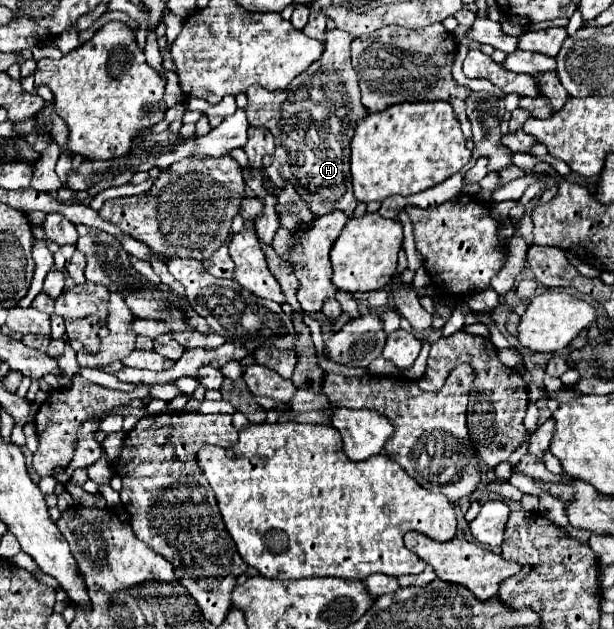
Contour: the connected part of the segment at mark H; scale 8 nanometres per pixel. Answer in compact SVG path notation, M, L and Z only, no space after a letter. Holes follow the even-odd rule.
M340 29L326 31L326 43L324 43L326 49L318 61L314 61L304 73L300 73L288 85L288 89L284 91L266 89L266 99L276 99L276 103L280 103L280 111L286 113L296 111L296 103L292 103L292 95L296 95L296 91L308 91L308 95L320 95L320 107L324 107L324 113L296 111L296 115L284 115L284 113L280 115L280 111L266 111L264 87L252 85L246 91L248 105L244 111L248 115L248 123L262 125L270 129L272 135L280 135L280 139L276 139L274 155L270 157L270 165L264 167L268 177L280 187L286 187L286 183L290 181L298 191L298 195L306 199L310 211L318 217L328 215L332 211L344 211L348 217L352 217L358 205L352 193L352 179L350 179L350 139L356 121L364 119L368 115L368 109L360 103L358 79L351 65L351 43L352 37ZM302 77L304 83L312 85L296 89L296 81Z

